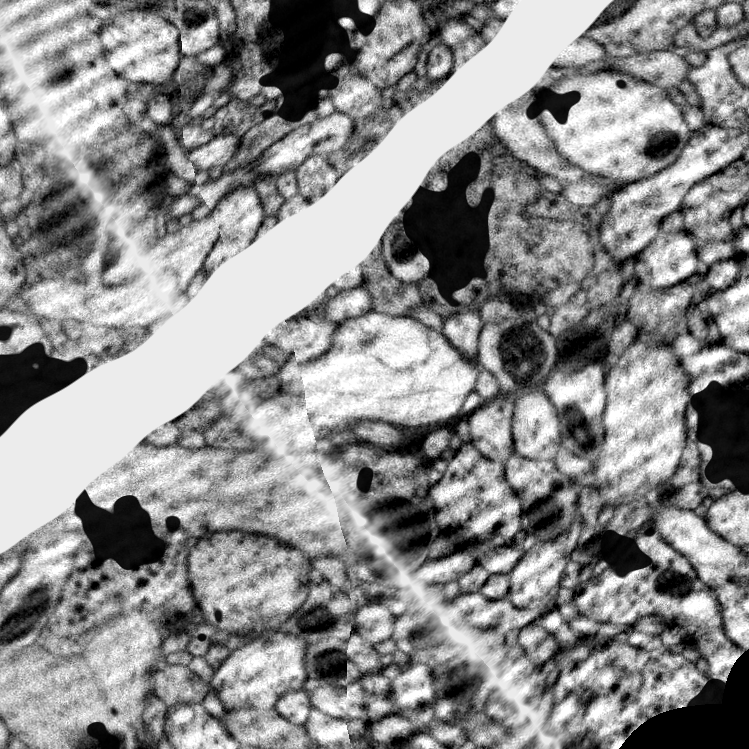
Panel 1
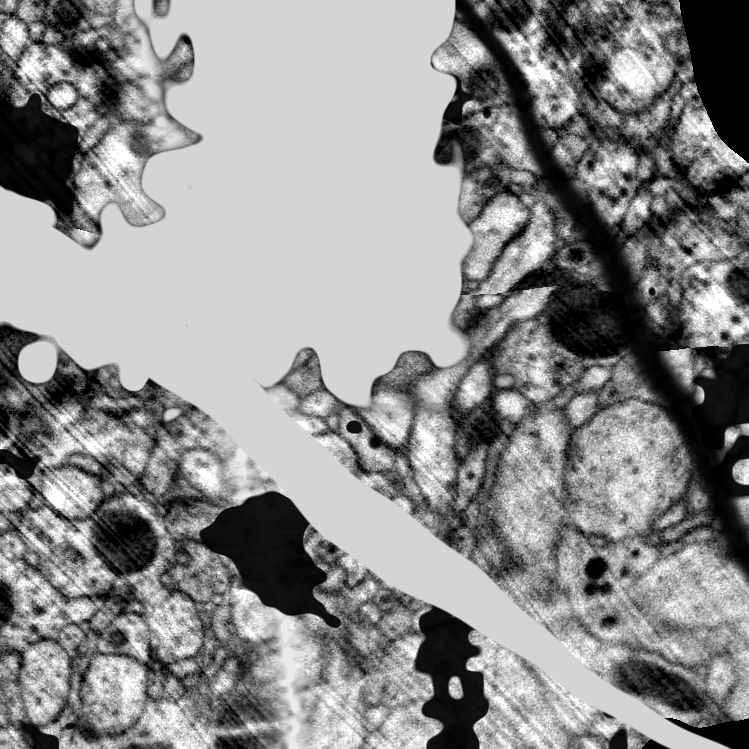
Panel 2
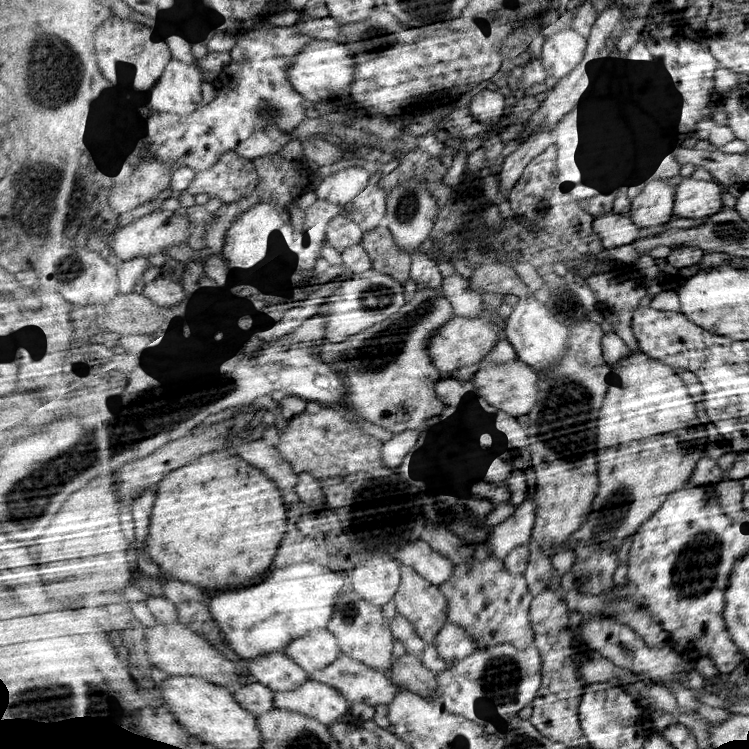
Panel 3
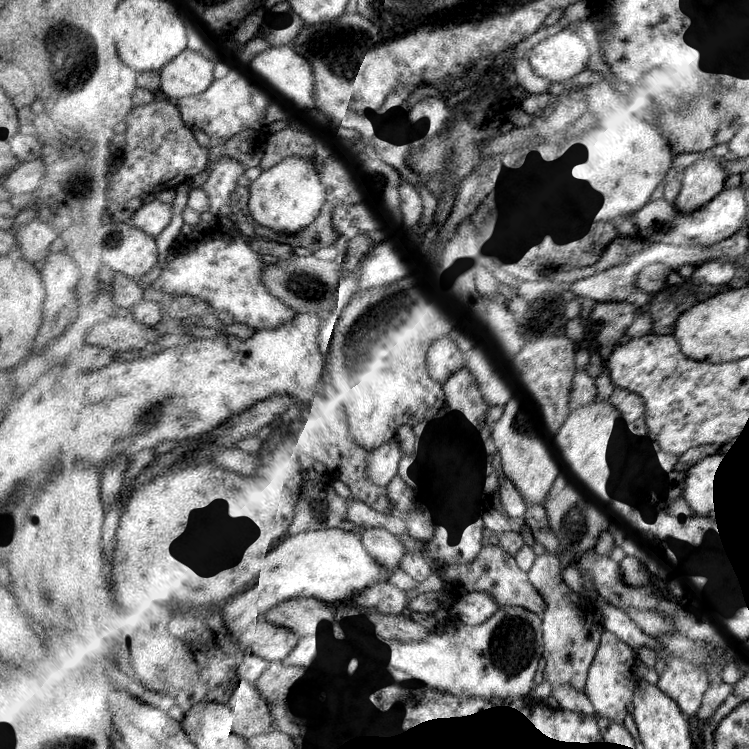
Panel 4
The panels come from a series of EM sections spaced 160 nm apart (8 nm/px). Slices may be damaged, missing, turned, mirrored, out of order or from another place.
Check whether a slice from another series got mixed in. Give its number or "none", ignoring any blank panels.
none

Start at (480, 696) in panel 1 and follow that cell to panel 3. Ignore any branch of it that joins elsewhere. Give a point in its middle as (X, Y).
(484, 597)

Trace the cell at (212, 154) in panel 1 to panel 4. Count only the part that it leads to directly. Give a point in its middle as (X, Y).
(153, 218)

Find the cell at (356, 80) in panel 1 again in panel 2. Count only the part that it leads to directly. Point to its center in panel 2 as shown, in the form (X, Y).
(159, 474)

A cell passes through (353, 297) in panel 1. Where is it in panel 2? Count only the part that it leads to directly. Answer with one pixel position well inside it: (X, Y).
(375, 456)

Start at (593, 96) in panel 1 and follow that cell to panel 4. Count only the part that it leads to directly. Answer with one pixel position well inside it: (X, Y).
(618, 163)

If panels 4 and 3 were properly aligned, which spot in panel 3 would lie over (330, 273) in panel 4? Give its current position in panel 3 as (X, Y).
(336, 276)

